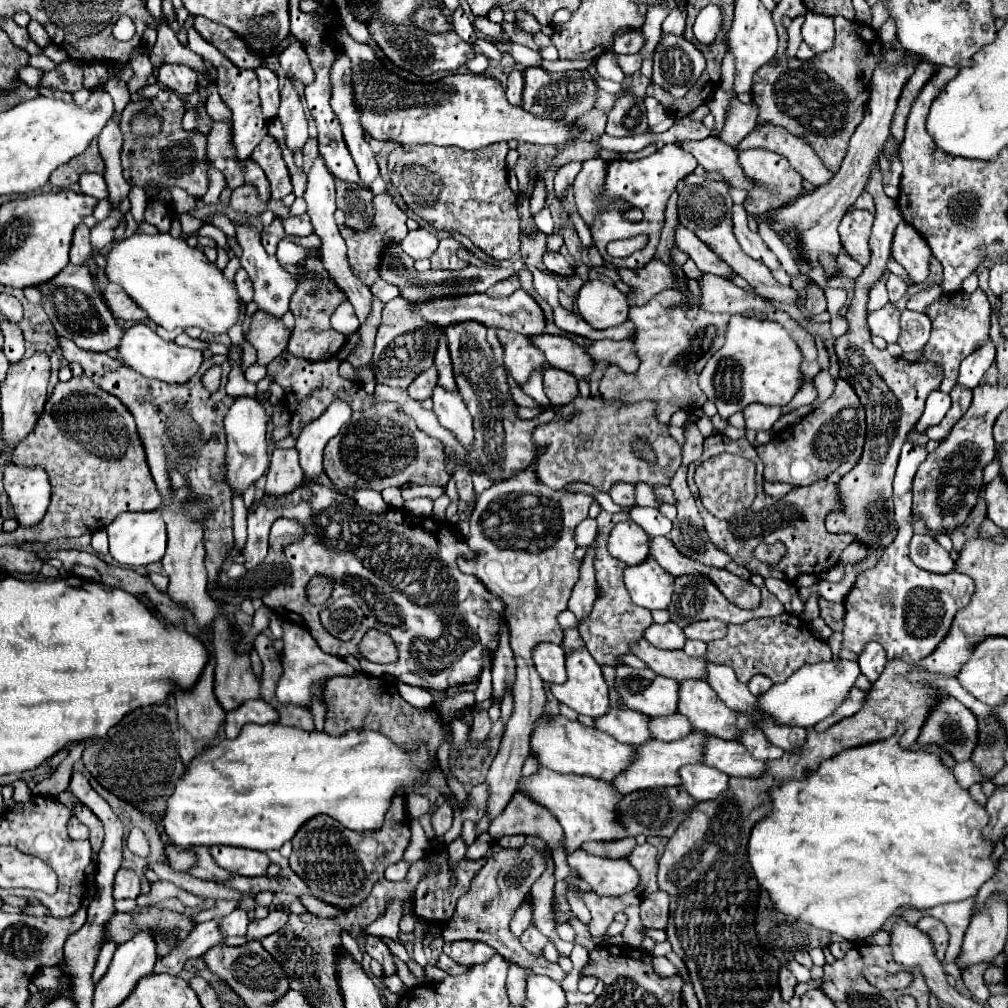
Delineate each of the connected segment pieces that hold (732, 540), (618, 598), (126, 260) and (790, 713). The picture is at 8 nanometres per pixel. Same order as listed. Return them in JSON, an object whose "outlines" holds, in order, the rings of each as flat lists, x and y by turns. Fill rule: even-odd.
{"outlines":[[[694,463,688,465,688,487,692,489,692,495,696,497,696,505,698,505,702,519,704,519,704,529,708,527,710,541,718,549,728,553,732,557,732,561,736,561,738,565,744,565,750,573,762,575,764,579,766,577,774,577,774,579,794,577,796,579,798,575,804,575,804,573,822,575,824,571,832,569,838,563,840,553,852,543,850,535,832,535,824,527,824,517,832,509,838,509,836,485,830,485,826,481,818,481,808,487,794,487,786,497,774,499,774,497,766,495,764,489,760,487,762,485,762,471,758,471,758,493,756,493,756,499,750,505,750,509,742,511,740,515,734,515,730,521,722,521,722,519,712,517,704,509,704,505,698,499,698,489,694,487,692,477,694,477],[762,541,782,541,786,545,786,555,780,559,778,565,768,567,752,557,752,549]],[[604,509,598,513,596,521,598,521,598,551,596,551,596,561,594,561,594,567,596,567,596,581,598,581,598,597,594,601,594,607,592,607,592,613,588,617,582,619,582,623,578,625,578,631,580,631,580,637,586,645,586,649,590,651,590,655,600,663,608,663,608,665,618,665,616,657,618,655,624,655,628,653,628,641,632,639,640,639,642,637,642,631,652,623,652,615,648,609,644,607,638,607,630,601,630,595,622,583,622,573,626,569,626,565,618,559,614,559,608,551,606,551,606,537,608,537,608,531,618,523,618,521,624,521,628,519,630,515,622,515,622,513,616,513,616,515,610,515,606,513]],[[136,233,114,243,106,255,104,273,108,281,120,285,156,325,168,331,198,325,210,333,226,333,240,313,234,283,226,281,222,271,218,271,200,249,190,247,184,239,176,239,170,233]],[[828,661,828,663,816,663,798,669,788,681,774,683,766,693,758,695,758,707,760,711,770,719,774,719,778,725,798,725,798,727,814,727,818,721,826,719,838,703,846,697,850,687,854,685,856,677,860,675,860,667,854,661]]]}

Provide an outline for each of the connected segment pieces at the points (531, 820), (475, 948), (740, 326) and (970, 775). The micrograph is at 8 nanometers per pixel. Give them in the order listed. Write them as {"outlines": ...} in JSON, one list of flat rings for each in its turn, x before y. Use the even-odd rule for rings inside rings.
{"outlines":[[[518,791,514,793,504,813,490,823,488,833,492,839,516,833,536,833,536,837,544,839,552,847,555,862,554,879,564,880,572,872,562,847,564,831,562,827,558,827,558,821,550,815,550,811,542,811,542,807,530,803,530,799,526,799,524,795,518,795]],[[462,941,444,945,444,953,460,965,478,965,486,963,490,955,494,955,494,949,482,941]],[[732,315,726,327,726,341,702,369,698,385,718,407,718,415,724,419,736,411,742,411,750,403,788,405,802,385,800,361,802,353,782,325,744,315],[736,377,740,377,740,387,736,387]],[[972,761,956,763,956,767,952,771,954,771,954,777,962,789,970,789,974,783,982,781,982,775,978,775,978,771,974,771]]]}

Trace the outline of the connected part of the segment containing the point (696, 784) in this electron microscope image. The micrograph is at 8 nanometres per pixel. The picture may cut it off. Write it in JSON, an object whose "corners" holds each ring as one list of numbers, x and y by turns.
{"corners":[[702,763,684,765,680,767,678,775,680,775,680,785,696,801,716,799,728,787,728,777,722,771,710,769,708,765,702,765]]}

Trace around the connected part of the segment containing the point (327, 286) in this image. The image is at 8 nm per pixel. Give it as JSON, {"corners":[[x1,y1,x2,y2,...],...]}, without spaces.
{"corners":[[310,255,304,263,300,263,300,269,304,271,298,275,298,287,290,297,290,311,296,317,296,329,290,335,288,351,290,355,308,361,326,361,336,357,346,343,346,337,330,327,330,315,340,303,346,301,346,293,336,285,334,277,326,271,320,255]]}

